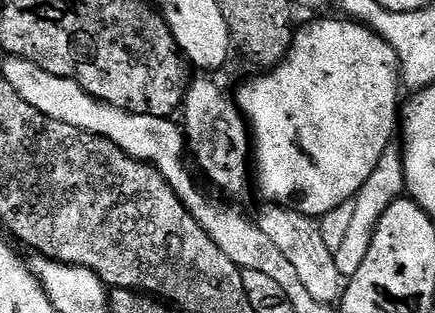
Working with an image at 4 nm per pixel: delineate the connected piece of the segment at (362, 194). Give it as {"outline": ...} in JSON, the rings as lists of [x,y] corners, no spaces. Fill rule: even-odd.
{"outline":[[[392,143],[383,152],[381,159],[377,159],[377,167],[373,167],[373,175],[369,175],[369,179],[365,179],[363,186],[355,192],[354,216],[351,218],[350,228],[347,230],[345,240],[342,241],[342,246],[335,253],[337,271],[341,271],[345,279],[357,275],[361,263],[365,263],[365,255],[369,251],[369,243],[373,243],[373,231],[381,215],[385,215],[385,211],[389,211],[392,203],[404,196],[406,188],[403,150],[398,144]]]}

